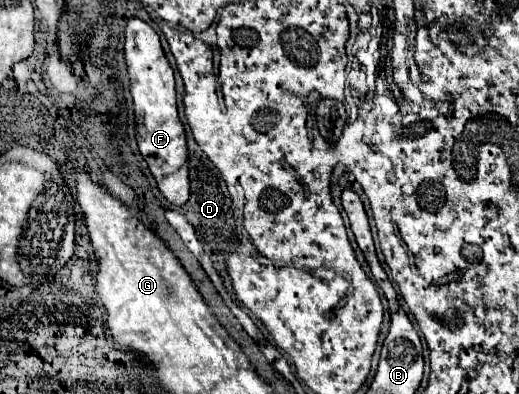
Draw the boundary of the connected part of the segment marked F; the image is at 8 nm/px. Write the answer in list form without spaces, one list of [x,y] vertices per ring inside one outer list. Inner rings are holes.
[[[128,18],[124,30],[124,58],[130,74],[130,94],[136,116],[136,142],[142,158],[148,164],[162,196],[176,206],[182,206],[190,196],[188,152],[182,122],[178,118],[174,72],[164,56],[158,34],[140,18]]]

